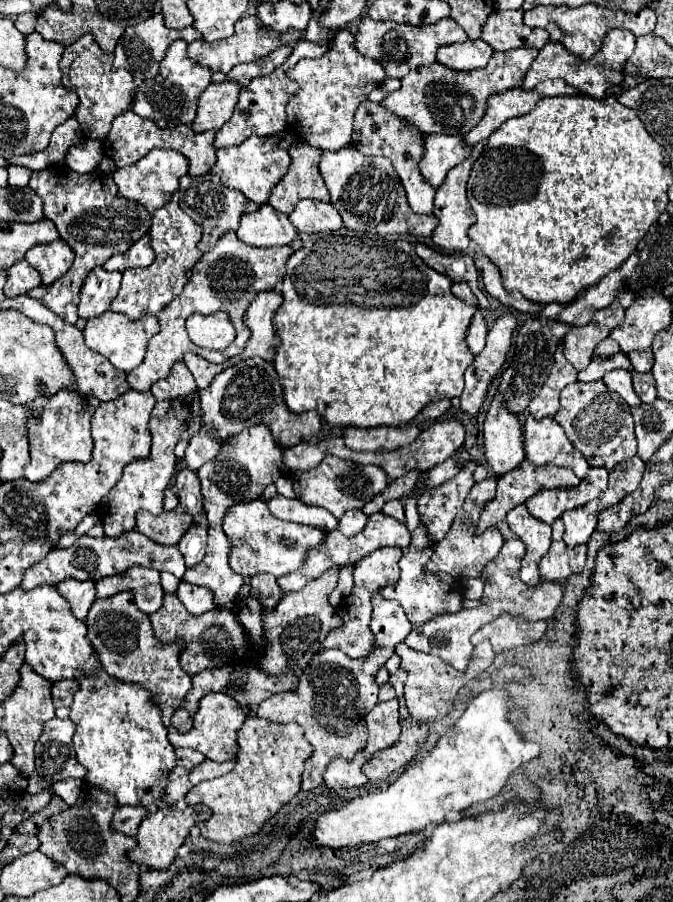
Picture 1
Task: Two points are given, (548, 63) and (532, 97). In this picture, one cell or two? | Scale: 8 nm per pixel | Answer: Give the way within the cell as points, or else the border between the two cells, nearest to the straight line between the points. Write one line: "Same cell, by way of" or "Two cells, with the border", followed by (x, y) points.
Two cells, with the border (521, 88), (521, 90), (531, 91), (545, 80), (561, 80), (565, 86), (578, 90), (579, 94)

